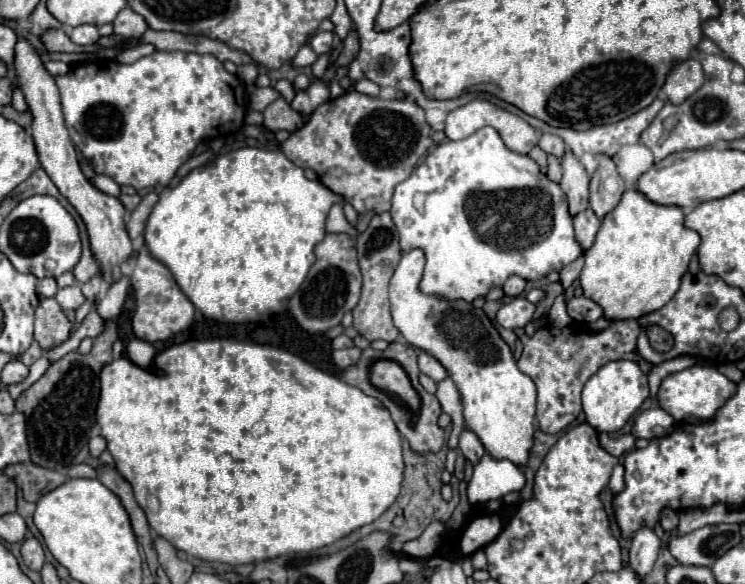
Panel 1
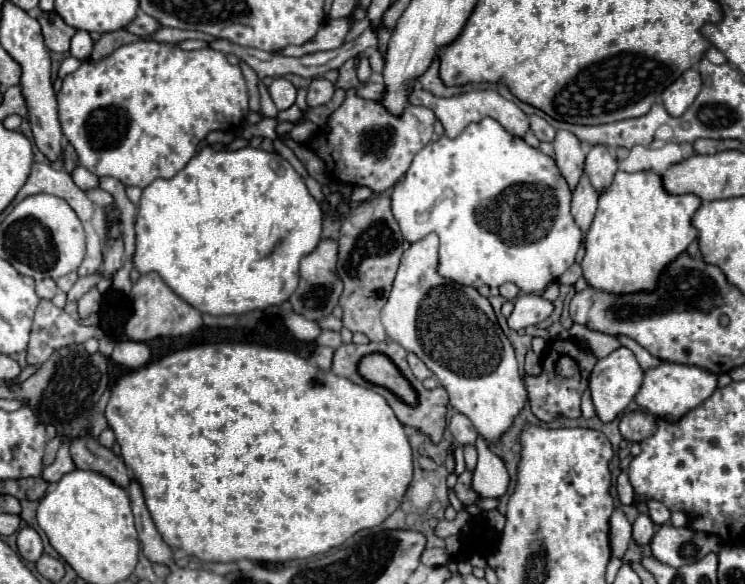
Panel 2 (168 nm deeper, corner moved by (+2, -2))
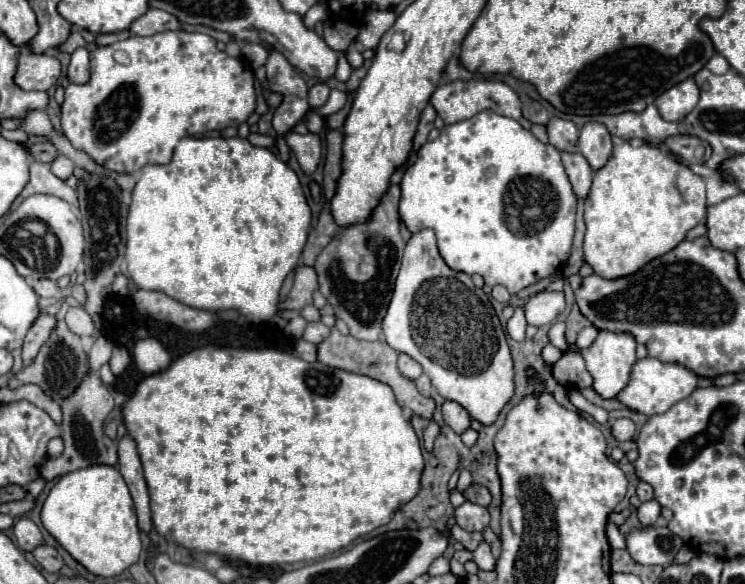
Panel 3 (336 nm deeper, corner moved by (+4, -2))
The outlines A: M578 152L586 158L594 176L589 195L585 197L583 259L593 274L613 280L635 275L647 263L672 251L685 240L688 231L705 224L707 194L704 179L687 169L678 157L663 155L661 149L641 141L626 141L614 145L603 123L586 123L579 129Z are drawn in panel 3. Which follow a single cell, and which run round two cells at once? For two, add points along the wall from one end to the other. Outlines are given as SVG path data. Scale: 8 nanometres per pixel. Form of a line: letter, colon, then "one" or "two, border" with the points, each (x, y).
A: two, border (615, 145), (607, 161), (594, 172)

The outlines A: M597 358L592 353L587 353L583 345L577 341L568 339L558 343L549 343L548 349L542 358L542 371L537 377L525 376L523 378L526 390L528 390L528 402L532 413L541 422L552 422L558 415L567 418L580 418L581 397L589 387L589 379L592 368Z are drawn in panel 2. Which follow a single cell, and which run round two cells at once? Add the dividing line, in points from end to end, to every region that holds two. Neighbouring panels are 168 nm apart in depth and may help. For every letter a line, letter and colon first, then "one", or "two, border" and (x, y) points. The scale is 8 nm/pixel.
A: one

